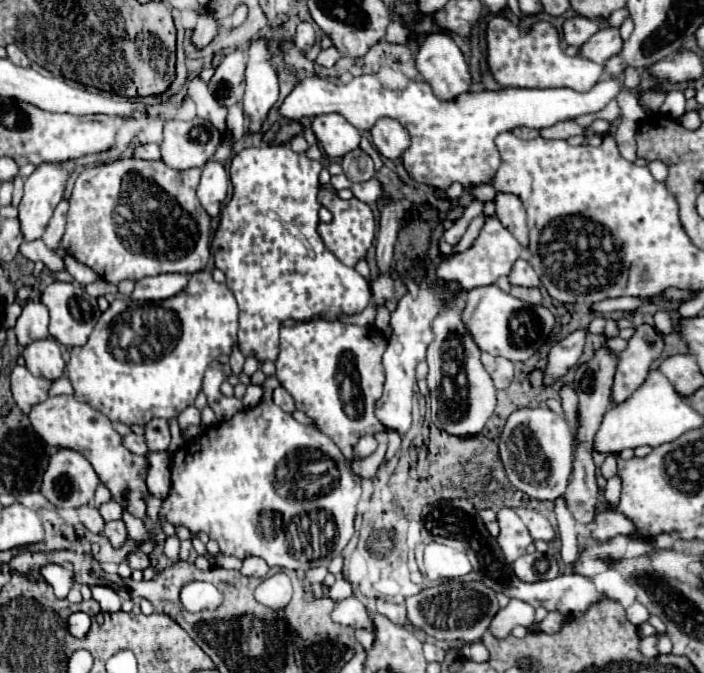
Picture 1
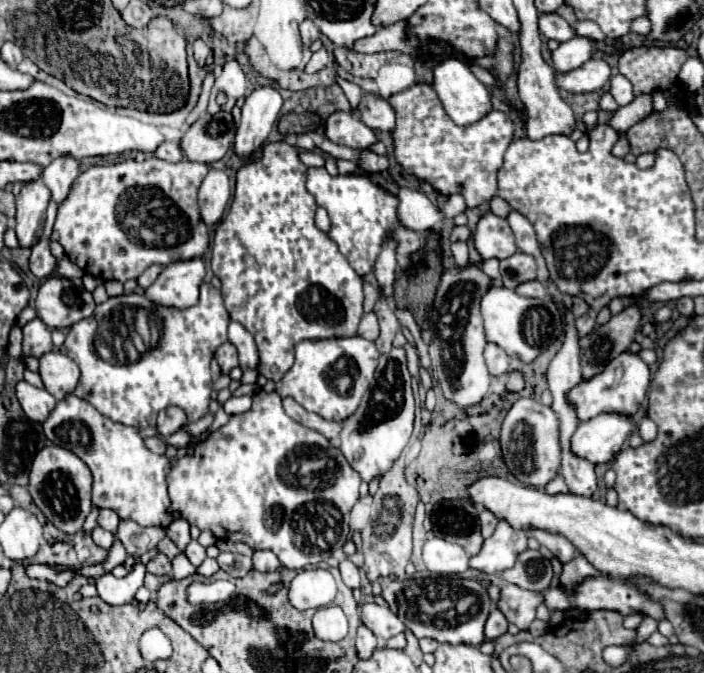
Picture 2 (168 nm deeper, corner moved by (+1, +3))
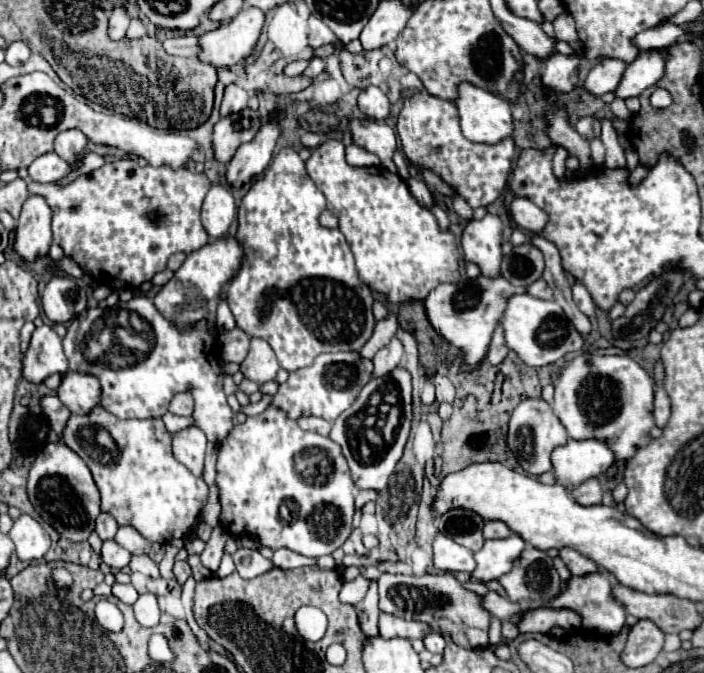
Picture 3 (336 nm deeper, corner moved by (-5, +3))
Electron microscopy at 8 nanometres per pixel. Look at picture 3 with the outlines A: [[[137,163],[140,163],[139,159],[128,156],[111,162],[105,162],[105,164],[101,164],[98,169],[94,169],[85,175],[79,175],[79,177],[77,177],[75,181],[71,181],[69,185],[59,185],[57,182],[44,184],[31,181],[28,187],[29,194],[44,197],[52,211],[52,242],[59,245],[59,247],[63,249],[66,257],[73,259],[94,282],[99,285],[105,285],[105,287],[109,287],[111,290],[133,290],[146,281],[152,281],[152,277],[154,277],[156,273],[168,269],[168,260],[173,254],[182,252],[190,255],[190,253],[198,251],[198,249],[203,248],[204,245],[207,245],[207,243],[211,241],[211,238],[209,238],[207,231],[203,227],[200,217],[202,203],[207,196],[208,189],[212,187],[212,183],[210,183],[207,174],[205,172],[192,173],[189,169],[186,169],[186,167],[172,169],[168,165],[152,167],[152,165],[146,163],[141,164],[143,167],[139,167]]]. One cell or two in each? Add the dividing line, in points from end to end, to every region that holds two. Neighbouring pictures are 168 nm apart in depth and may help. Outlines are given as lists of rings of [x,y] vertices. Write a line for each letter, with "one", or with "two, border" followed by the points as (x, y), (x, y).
A: one

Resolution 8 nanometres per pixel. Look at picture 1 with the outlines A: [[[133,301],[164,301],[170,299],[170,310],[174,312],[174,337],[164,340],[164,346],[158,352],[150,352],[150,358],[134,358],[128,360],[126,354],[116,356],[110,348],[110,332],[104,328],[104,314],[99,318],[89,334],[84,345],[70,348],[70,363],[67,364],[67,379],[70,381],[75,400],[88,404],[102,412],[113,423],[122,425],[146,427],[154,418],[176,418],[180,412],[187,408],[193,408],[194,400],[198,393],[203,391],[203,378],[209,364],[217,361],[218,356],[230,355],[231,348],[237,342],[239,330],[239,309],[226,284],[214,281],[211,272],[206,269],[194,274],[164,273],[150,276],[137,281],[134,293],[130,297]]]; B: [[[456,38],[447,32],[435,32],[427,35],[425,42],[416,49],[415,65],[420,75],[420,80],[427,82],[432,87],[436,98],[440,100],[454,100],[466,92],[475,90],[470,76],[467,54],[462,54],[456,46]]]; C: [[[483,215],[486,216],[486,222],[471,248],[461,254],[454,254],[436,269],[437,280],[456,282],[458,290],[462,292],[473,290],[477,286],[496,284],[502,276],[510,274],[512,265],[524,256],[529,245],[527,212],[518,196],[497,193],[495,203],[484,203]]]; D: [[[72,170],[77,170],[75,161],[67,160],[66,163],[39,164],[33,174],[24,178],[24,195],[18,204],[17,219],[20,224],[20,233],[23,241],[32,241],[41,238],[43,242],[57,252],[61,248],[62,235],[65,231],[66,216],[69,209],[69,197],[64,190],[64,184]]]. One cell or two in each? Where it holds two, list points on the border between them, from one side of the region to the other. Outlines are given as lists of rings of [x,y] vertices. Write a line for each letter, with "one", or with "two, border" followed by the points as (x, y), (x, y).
A: two, border (190, 275), (185, 288), (169, 298)
B: one
C: two, border (495, 203), (496, 217), (522, 246), (524, 251)
D: two, border (65, 194), (59, 199), (53, 209), (41, 237)

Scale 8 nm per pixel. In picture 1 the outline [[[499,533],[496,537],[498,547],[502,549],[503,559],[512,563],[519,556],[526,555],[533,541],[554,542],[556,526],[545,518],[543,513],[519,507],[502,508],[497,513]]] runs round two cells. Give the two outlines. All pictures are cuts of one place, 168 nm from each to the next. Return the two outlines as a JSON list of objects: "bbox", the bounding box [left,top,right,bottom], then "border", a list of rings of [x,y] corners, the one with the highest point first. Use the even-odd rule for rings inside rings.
[{"bbox":[515,507,556,542],"border":[[[524,507],[515,508],[519,519],[526,525],[533,541],[554,542],[556,540],[556,526],[545,518],[543,513]]]},{"bbox":[496,508,533,565],"border":[[[502,508],[499,510],[497,521],[499,533],[496,537],[496,543],[502,549],[503,559],[512,565],[519,556],[528,553],[527,550],[530,544],[533,544],[533,539],[522,519],[519,519],[515,509]]]}]

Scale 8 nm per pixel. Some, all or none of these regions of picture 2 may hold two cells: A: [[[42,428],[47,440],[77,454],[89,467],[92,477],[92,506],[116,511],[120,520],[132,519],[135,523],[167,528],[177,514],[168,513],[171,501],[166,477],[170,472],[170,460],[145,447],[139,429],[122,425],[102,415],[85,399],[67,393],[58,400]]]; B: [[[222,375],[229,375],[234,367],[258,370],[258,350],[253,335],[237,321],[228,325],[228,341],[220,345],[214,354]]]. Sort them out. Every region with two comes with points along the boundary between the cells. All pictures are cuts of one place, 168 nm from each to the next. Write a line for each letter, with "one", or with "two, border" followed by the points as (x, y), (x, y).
A: one
B: two, border (228, 342), (234, 346), (238, 366)

